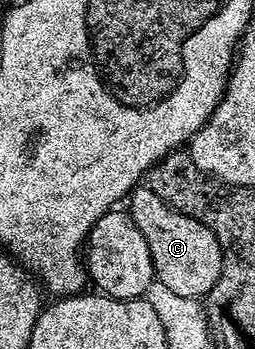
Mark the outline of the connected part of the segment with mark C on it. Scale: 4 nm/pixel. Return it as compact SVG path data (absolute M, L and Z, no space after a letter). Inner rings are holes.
M148 186L135 187L130 193L128 211L148 242L157 283L168 286L168 290L180 294L180 298L198 300L207 296L212 286L216 286L216 278L220 278L222 269L222 247L216 234L212 234L204 222L168 206L164 198Z

